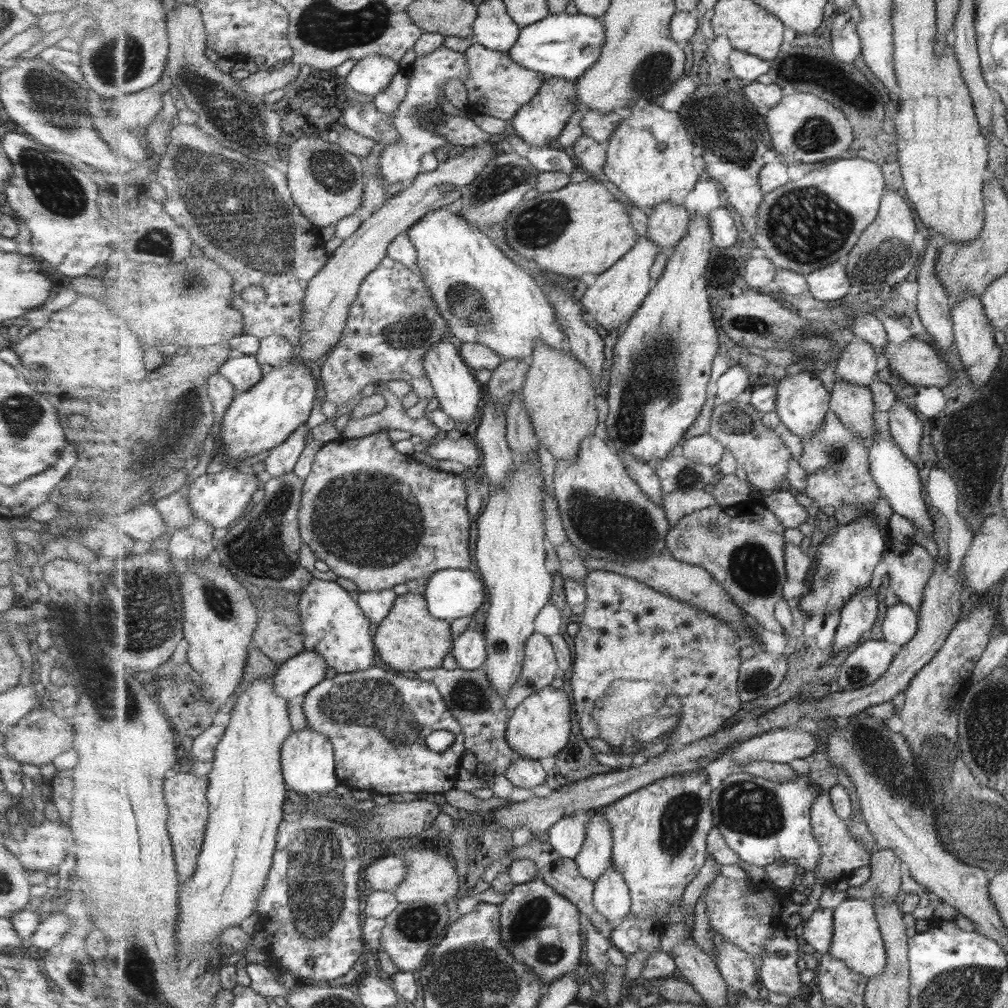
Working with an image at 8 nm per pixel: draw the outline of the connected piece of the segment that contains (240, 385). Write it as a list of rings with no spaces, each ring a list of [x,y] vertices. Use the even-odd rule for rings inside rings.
[[[256,355],[232,357],[220,368],[220,373],[233,384],[236,392],[248,392],[264,380],[263,368]]]

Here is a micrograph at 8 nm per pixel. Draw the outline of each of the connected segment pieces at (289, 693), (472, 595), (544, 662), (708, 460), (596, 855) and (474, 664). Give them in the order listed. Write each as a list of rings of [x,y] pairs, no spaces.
[[[304,650],[291,660],[283,661],[277,665],[273,679],[273,688],[279,696],[293,700],[297,696],[305,696],[313,690],[331,671],[321,652]]]
[[[468,569],[437,571],[425,586],[424,596],[430,612],[439,620],[450,623],[473,616],[489,596],[485,580]]]
[[[533,633],[525,646],[524,670],[509,692],[507,708],[514,712],[533,693],[551,687],[551,682],[561,674],[551,639],[541,633]]]
[[[709,433],[683,442],[683,448],[683,455],[686,458],[716,468],[725,454],[724,444]]]
[[[595,809],[587,823],[587,838],[581,852],[575,857],[581,875],[593,883],[612,865],[614,838],[611,824],[605,820],[604,811]]]
[[[475,628],[465,631],[454,639],[451,651],[458,667],[466,670],[478,670],[484,668],[487,661],[487,636],[485,632]]]

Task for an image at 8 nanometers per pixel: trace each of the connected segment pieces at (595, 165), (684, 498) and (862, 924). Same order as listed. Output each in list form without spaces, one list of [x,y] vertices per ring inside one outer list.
[[[583,135],[574,146],[571,152],[574,157],[580,159],[580,165],[586,170],[586,174],[592,175],[593,178],[602,182],[602,184],[617,197],[617,200],[623,204],[633,205],[634,203],[627,198],[615,184],[609,180],[607,173],[605,173],[605,162],[607,162],[607,146],[608,143],[599,142],[594,138]]]
[[[704,490],[675,491],[663,495],[669,524],[673,528],[685,515],[719,505],[715,495]]]
[[[848,897],[834,914],[834,936],[832,939],[831,954],[845,961],[849,968],[861,972],[868,980],[877,978],[887,968],[888,951],[877,920],[876,909],[873,903],[867,900]]]

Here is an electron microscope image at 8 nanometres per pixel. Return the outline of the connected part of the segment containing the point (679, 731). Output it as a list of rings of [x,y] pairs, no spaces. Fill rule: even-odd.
[[[593,570],[586,576],[584,584],[588,596],[585,610],[580,616],[579,632],[573,638],[575,659],[570,684],[576,718],[580,724],[582,734],[588,744],[595,750],[629,756],[639,753],[656,757],[665,752],[667,745],[671,746],[675,743],[688,745],[719,732],[724,729],[723,726],[729,718],[733,718],[741,708],[745,708],[745,702],[740,697],[739,692],[740,666],[744,662],[744,660],[741,660],[739,652],[743,648],[743,642],[741,642],[739,632],[735,632],[735,628],[729,622],[709,614],[707,610],[701,610],[701,608],[691,606],[683,600],[677,600],[677,598],[663,592],[657,592],[657,589],[651,588],[648,584],[635,579],[635,577],[625,576],[621,573]]]

